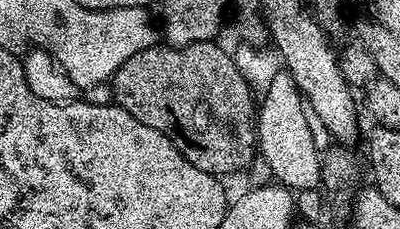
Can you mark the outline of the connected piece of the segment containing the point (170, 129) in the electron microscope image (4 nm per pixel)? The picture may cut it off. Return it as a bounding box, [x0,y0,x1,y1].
[108,40,256,178]

